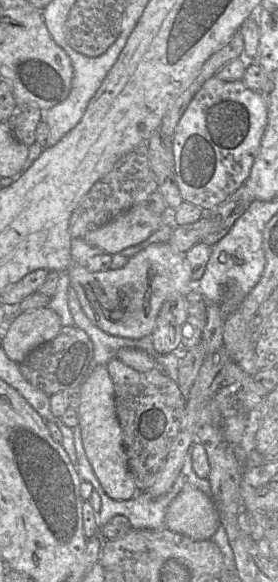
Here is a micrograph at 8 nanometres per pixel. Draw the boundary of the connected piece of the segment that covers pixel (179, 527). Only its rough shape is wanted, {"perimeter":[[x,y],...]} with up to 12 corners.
{"perimeter":[[183,489],[165,515],[166,528],[211,539],[220,524],[214,500]]}

